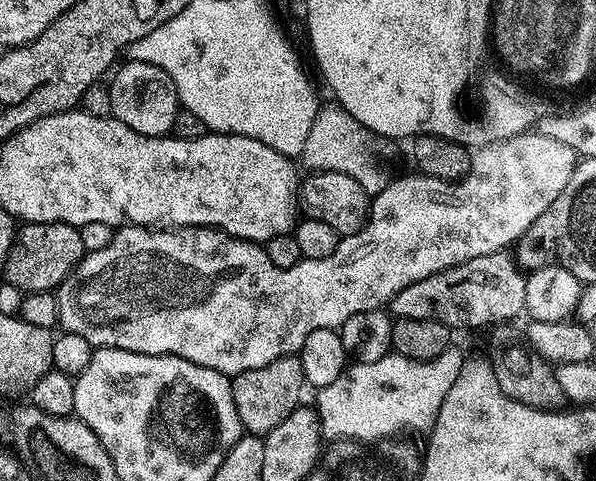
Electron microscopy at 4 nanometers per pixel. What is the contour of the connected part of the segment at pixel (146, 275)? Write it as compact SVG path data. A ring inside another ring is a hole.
M524 133L508 135L505 139L497 139L480 146L471 156L471 167L467 174L454 181L438 179L428 175L410 173L392 178L390 183L381 189L370 200L369 207L373 218L364 225L356 235L344 235L340 238L337 249L324 259L305 259L293 265L293 269L277 269L273 261L269 261L266 250L260 244L251 243L247 239L238 239L226 235L223 231L216 231L213 227L172 227L170 229L156 229L153 227L136 227L124 225L114 232L112 239L103 249L86 252L82 261L66 275L54 292L59 310L58 326L63 331L77 333L77 337L85 337L92 347L116 347L133 353L146 355L176 355L185 361L193 361L197 365L205 365L217 373L234 377L245 373L249 369L261 369L261 365L269 365L269 361L277 361L286 355L294 355L305 345L305 337L313 333L313 329L336 329L343 326L353 313L365 313L386 308L393 296L401 293L405 285L413 285L413 281L425 281L425 277L433 277L433 273L441 273L450 267L461 265L465 261L473 261L473 257L485 257L494 251L502 251L518 243L519 239L561 197L561 189L569 185L569 177L573 177L577 153L565 141L553 141L553 137L545 137L538 133Z

